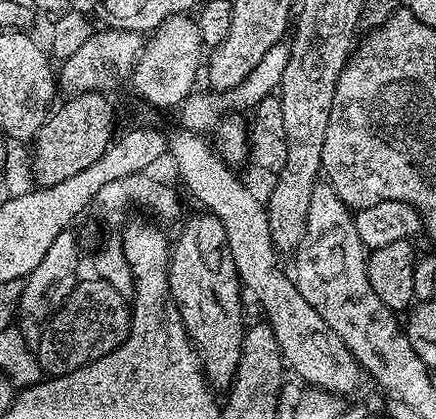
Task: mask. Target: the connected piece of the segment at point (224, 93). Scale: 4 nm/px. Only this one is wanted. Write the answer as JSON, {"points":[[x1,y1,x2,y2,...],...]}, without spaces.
{"points":[[287,41,277,42,268,48,264,57,256,64,256,68,252,70,238,85,231,86,227,90,194,90,181,103,176,110,180,120,179,125,194,133,206,134,213,131,214,127,221,122,222,118,231,112,243,113,253,110,258,106,260,100,264,100,265,96,272,94,282,83,284,71,288,66,288,56,290,55,290,45]]}

